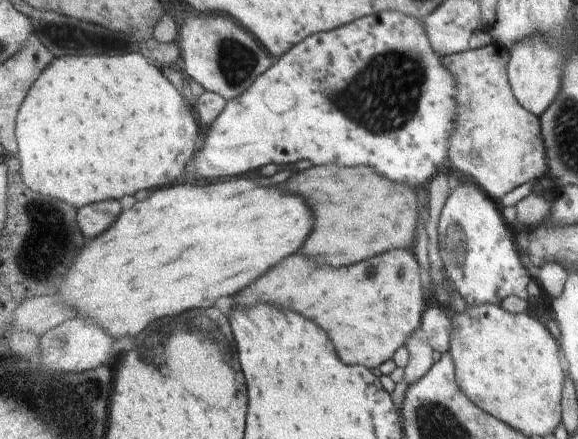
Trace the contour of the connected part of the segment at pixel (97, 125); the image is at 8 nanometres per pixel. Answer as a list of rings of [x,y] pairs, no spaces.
[[[127,53],[121,56],[106,55],[63,55],[56,57],[45,72],[33,84],[29,90],[29,96],[25,98],[24,104],[17,116],[17,141],[19,151],[16,155],[22,169],[26,184],[37,193],[63,200],[77,209],[99,203],[102,201],[120,200],[126,194],[136,194],[140,190],[150,190],[150,188],[169,187],[174,184],[180,176],[186,172],[186,164],[194,158],[196,152],[196,140],[198,140],[198,122],[191,108],[186,106],[182,93],[176,90],[176,86],[162,74],[160,68],[150,64],[150,59],[138,53]]]

